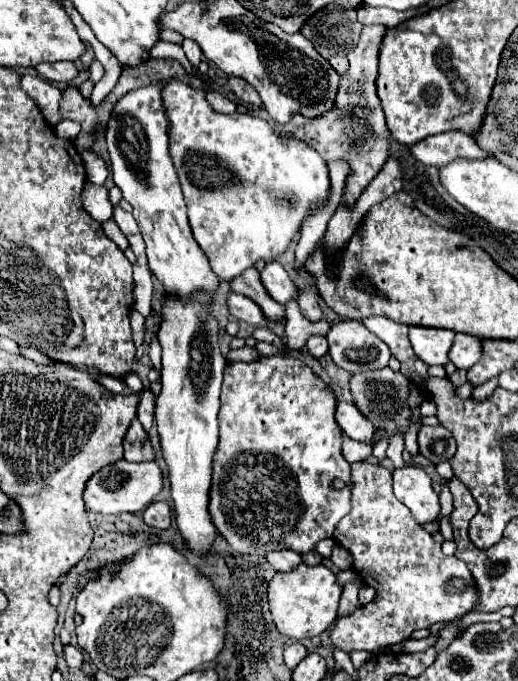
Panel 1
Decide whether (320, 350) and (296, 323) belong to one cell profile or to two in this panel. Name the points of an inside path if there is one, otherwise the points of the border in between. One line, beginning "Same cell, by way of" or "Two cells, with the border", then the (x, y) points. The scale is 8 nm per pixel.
Two cells, with the border (305, 350), (305, 346), (307, 344), (307, 341), (309, 340), (309, 337), (315, 335), (325, 336)

